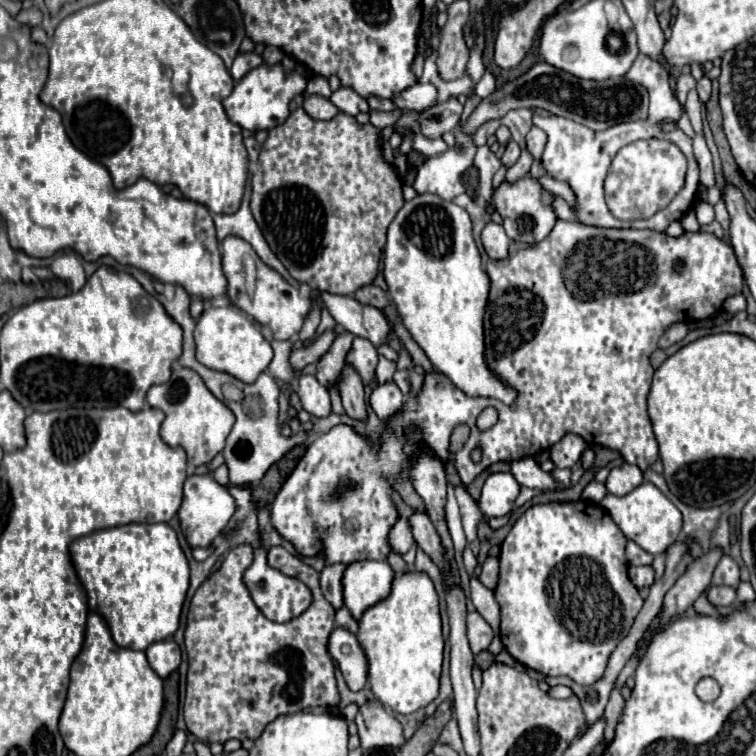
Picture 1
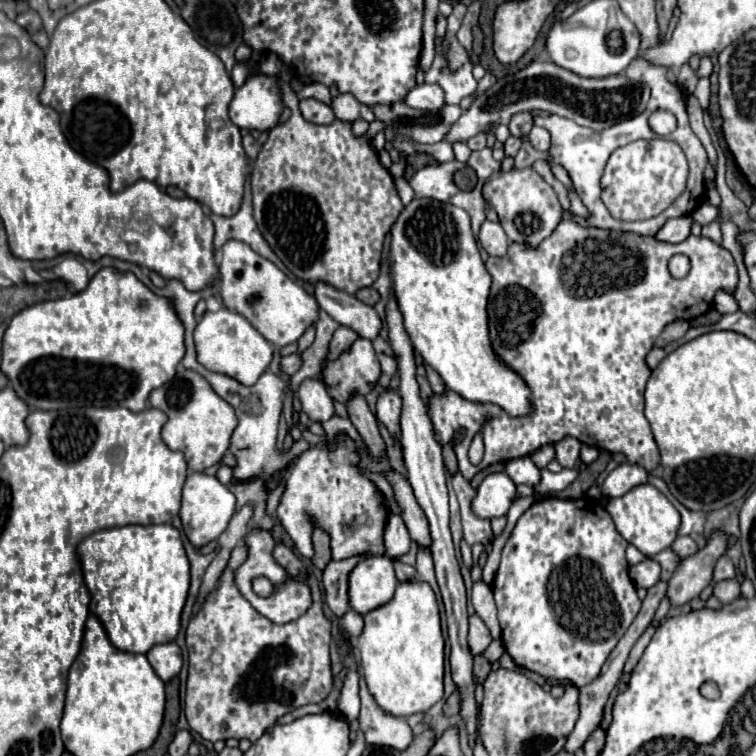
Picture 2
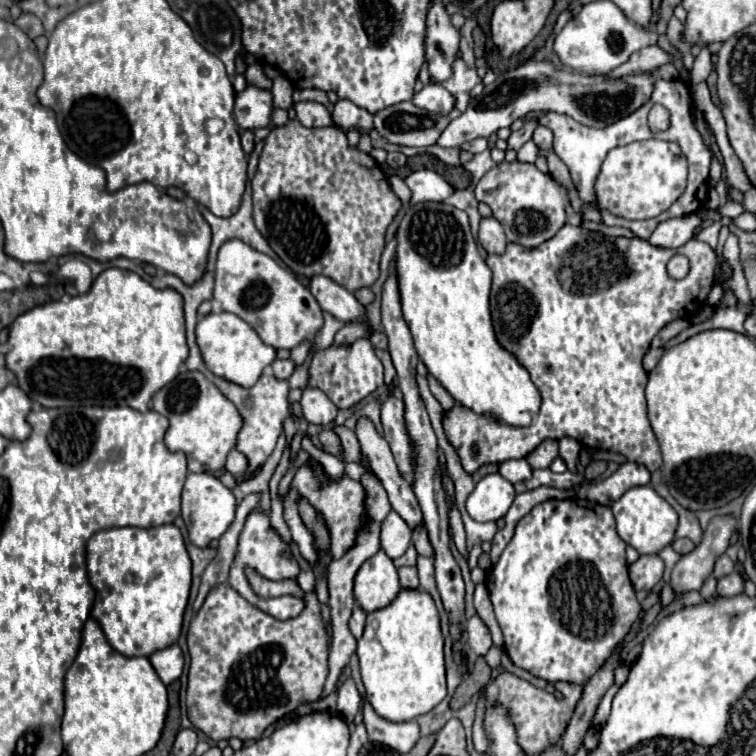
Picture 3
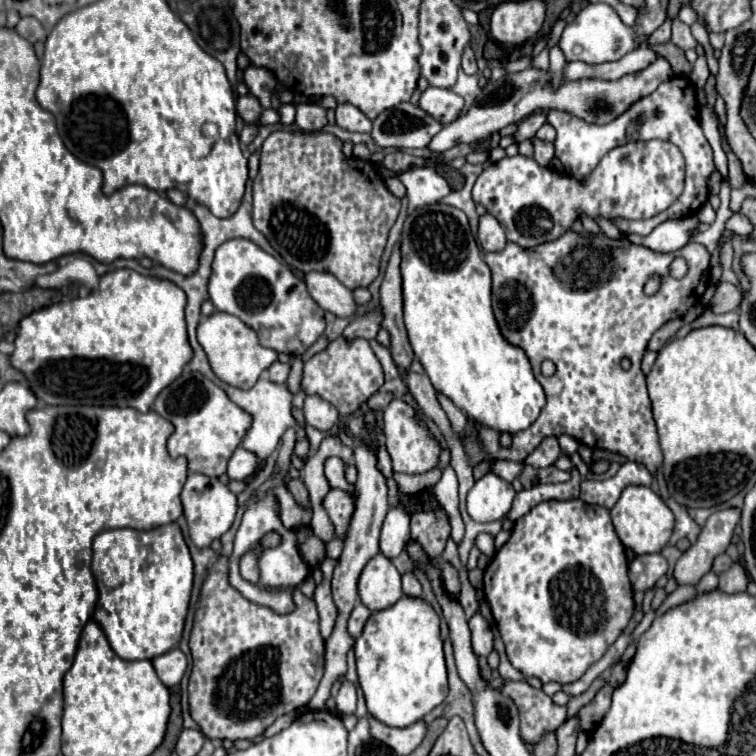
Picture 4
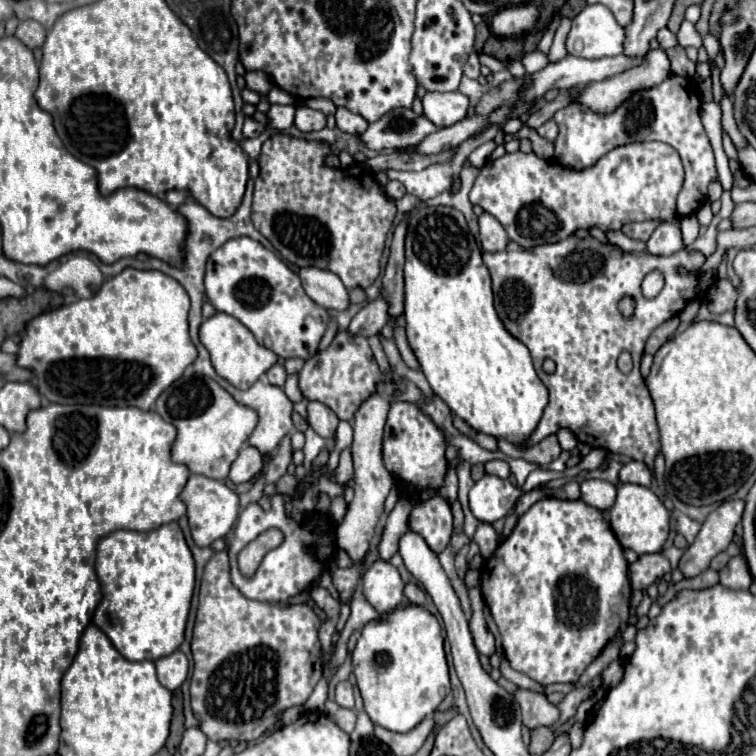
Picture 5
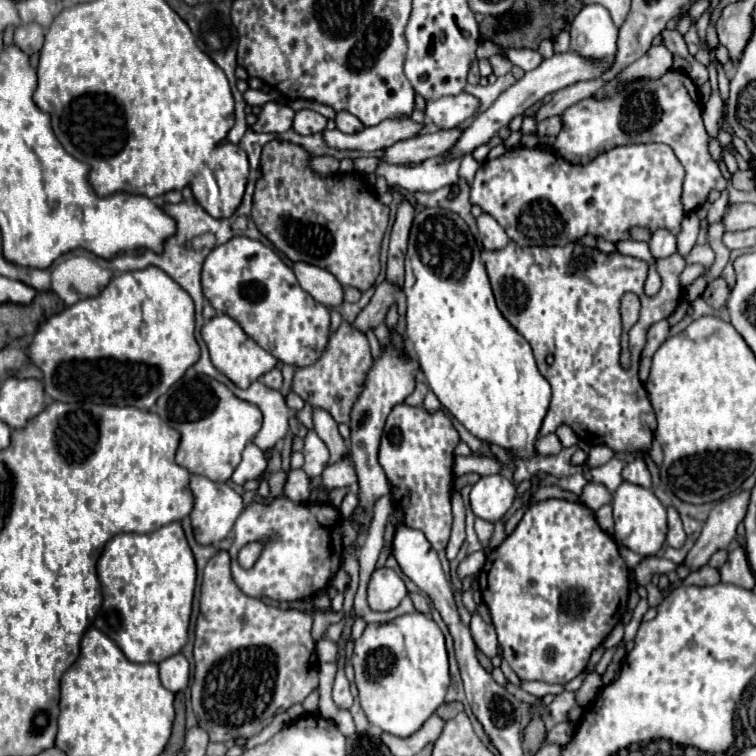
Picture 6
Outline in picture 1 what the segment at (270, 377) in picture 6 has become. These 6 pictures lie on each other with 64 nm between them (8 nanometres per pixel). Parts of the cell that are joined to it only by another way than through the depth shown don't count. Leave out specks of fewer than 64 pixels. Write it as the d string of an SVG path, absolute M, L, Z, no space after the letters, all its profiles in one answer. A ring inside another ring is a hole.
M332 328L332 330L326 330L324 334L320 334L316 340L312 340L310 344L306 344L304 348L294 350L292 356L290 356L292 368L294 370L302 370L304 366L308 366L308 364L316 362L318 358L322 358L328 352L328 348L332 346L334 338L336 338L336 330Z

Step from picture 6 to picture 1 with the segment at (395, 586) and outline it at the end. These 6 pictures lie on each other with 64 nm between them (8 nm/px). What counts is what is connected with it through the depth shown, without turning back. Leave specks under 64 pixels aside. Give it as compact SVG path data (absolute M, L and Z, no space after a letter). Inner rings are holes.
M362 560L346 566L342 574L344 606L354 620L360 620L366 608L390 594L394 572L386 560Z

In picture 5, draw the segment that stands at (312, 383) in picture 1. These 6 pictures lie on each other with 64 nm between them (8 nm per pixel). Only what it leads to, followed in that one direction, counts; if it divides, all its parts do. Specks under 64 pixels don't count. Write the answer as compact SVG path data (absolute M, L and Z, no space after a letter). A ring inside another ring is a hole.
M312 400L312 402L308 402L308 408L306 408L306 412L308 412L308 424L320 434L320 436L324 436L324 438L332 438L334 436L334 432L336 432L336 426L338 426L338 416L326 406L326 404L320 404L320 402L316 402L316 400Z

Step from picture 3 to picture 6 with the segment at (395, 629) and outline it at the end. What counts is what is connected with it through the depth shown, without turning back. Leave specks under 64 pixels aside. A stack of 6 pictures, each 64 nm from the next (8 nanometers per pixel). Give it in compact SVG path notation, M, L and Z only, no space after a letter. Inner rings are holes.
M422 612L402 614L390 622L384 624L368 624L364 628L364 634L354 642L354 682L358 686L360 704L370 720L370 724L376 724L380 730L406 738L414 734L444 702L446 690L450 686L450 674L448 674L448 652L446 652L445 637L438 624Z

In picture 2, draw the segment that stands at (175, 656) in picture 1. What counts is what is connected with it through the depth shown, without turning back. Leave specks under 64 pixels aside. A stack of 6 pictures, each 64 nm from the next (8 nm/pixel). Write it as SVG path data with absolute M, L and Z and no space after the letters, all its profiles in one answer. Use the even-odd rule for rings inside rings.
M176 642L152 646L146 656L148 656L148 662L152 664L152 668L156 668L156 674L164 682L168 682L172 676L176 676L182 668L182 654L180 654L180 648Z

